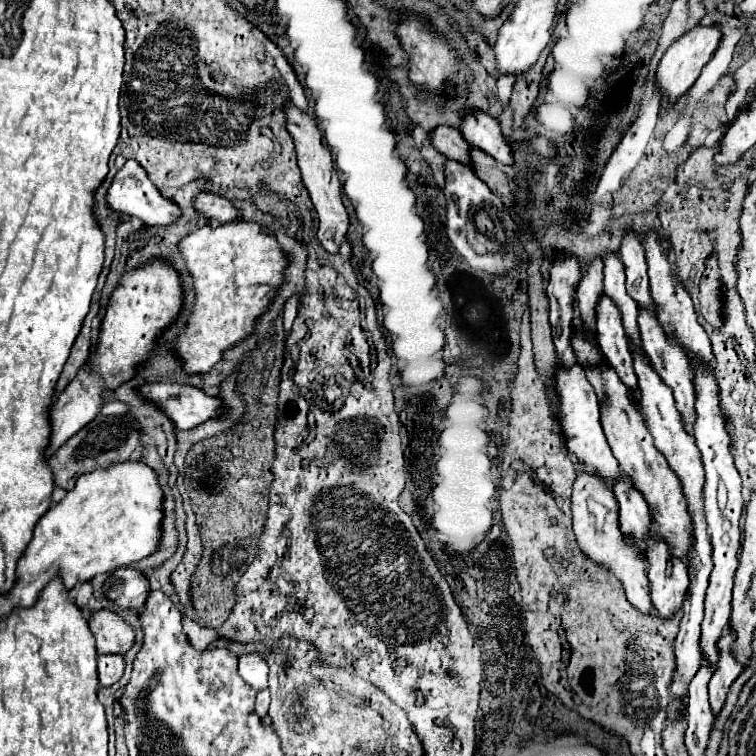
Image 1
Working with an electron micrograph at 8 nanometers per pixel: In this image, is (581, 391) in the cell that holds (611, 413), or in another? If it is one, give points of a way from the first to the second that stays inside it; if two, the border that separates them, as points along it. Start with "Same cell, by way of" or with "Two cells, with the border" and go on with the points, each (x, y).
Two cells, with the border (584, 367), (587, 381), (591, 382), (600, 401), (601, 425), (622, 474)

